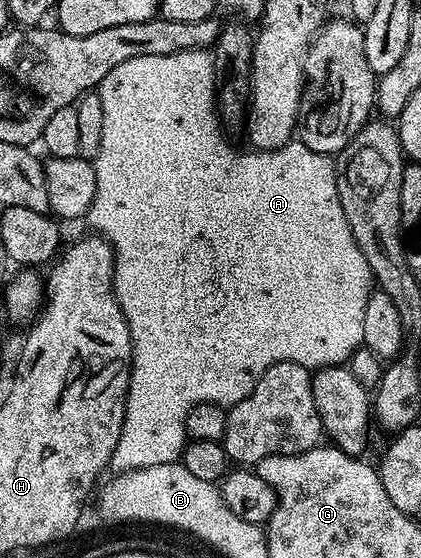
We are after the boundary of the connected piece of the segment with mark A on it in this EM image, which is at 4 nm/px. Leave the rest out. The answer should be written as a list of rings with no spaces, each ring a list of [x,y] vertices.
[[[182,50],[169,56],[137,56],[133,60],[125,60],[125,64],[117,64],[104,76],[101,83],[103,90],[103,135],[99,138],[99,155],[93,158],[95,167],[95,179],[97,188],[95,189],[95,202],[88,208],[85,215],[85,222],[92,226],[94,233],[98,237],[111,243],[115,251],[115,298],[119,301],[123,314],[127,317],[127,323],[131,329],[131,383],[127,386],[127,416],[123,422],[123,435],[117,444],[114,453],[111,454],[110,465],[118,468],[120,471],[140,470],[149,468],[157,464],[169,464],[182,459],[183,447],[187,445],[187,417],[189,412],[197,404],[202,402],[216,402],[218,406],[230,408],[235,406],[245,396],[253,392],[259,377],[265,373],[270,366],[276,366],[278,362],[296,362],[308,368],[322,368],[326,366],[342,366],[350,359],[356,349],[363,346],[363,333],[365,332],[366,308],[373,293],[373,275],[357,240],[349,226],[349,220],[341,206],[341,196],[339,195],[339,176],[337,166],[328,155],[321,152],[313,152],[302,141],[292,140],[280,150],[268,150],[266,152],[250,152],[251,154],[238,154],[229,143],[223,139],[223,130],[219,127],[221,123],[220,115],[217,113],[217,82],[215,86],[215,70],[217,74],[217,62],[214,57],[210,58],[207,50]]]

